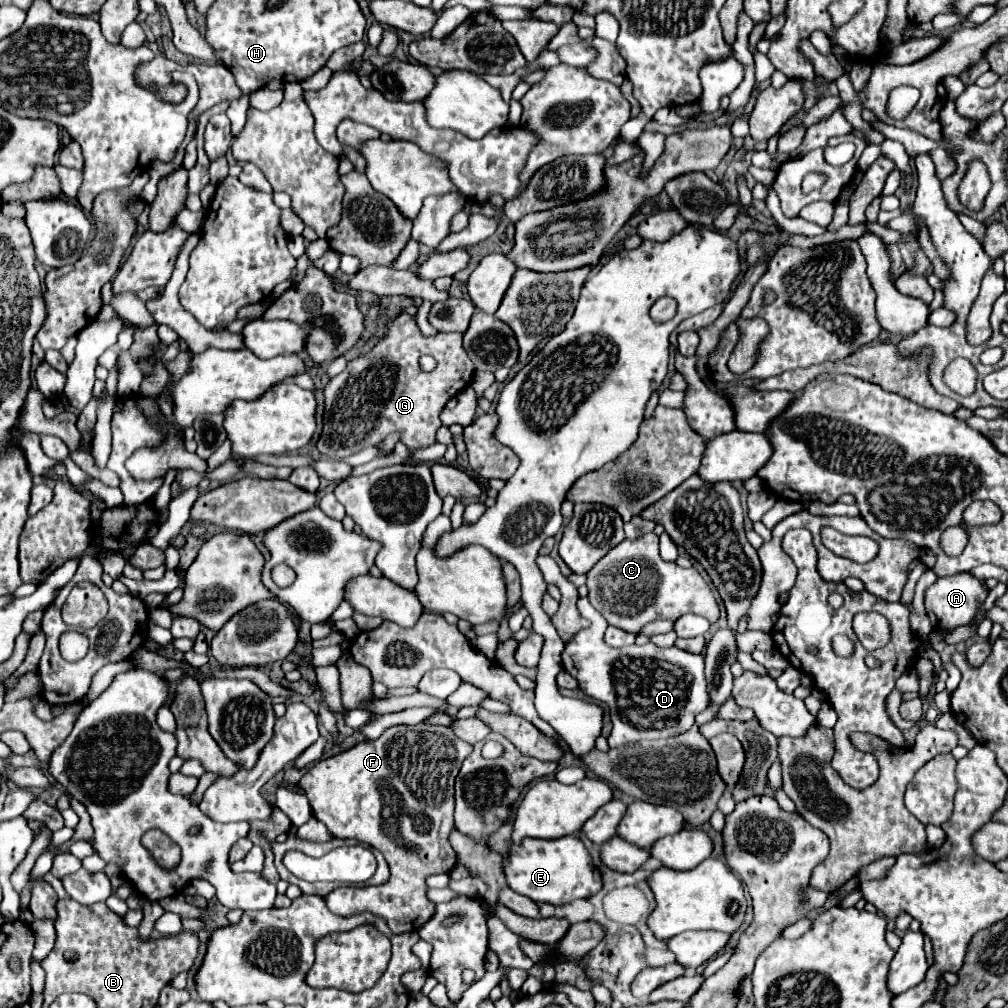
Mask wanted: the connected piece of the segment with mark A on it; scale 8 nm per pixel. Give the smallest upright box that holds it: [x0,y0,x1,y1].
[924,572,988,630]

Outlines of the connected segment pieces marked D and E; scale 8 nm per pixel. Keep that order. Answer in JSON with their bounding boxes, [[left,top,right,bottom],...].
[[562,598,708,748],[502,836,602,906]]

